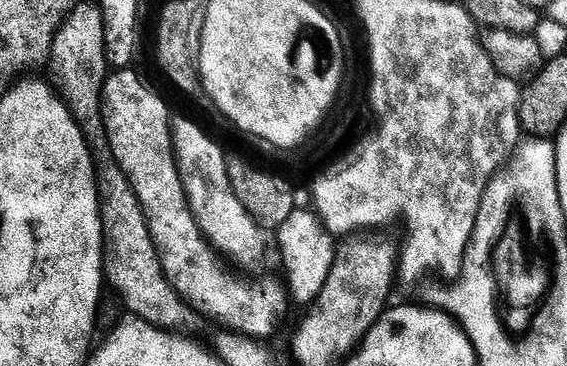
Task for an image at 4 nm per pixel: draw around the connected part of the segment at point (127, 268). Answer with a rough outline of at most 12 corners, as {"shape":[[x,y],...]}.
{"shape":[[90,142],[106,236],[104,275],[131,316],[171,333],[194,319],[162,268],[146,214]]}

